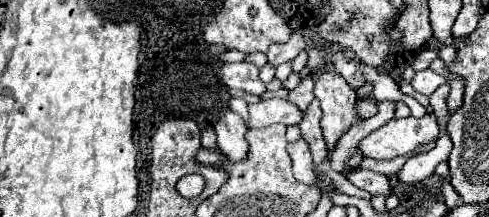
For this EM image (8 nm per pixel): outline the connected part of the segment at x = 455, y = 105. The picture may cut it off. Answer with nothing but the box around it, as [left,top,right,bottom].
[447,73,465,113]

